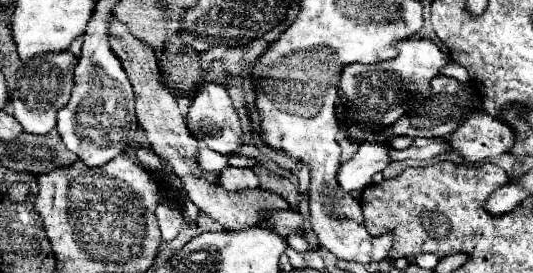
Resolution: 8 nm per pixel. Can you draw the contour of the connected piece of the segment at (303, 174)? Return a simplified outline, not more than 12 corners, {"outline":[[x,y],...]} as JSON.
{"outline":[[297,164],[299,191],[308,193],[310,171],[307,165]]}

